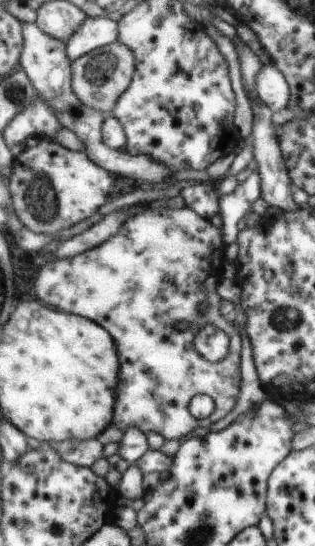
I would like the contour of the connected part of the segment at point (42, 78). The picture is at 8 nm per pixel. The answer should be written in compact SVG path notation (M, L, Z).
M23 23L24 50L20 61L21 66L32 78L39 95L53 108L62 125L75 133L82 141L88 156L115 176L125 176L135 181L150 181L155 186L161 186L162 181L171 177L176 170L171 170L145 154L134 156L127 149L113 149L108 143L105 143L102 134L105 121L103 115L99 110L85 105L73 91L73 62L67 55L65 43L45 33L37 23Z

